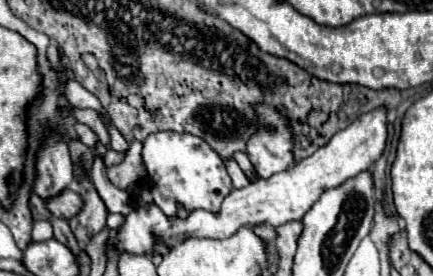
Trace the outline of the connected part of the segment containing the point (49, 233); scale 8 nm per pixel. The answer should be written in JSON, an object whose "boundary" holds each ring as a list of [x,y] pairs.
{"boundary":[[[48,220],[34,222],[31,237],[33,241],[43,241],[53,237],[53,227]]]}

